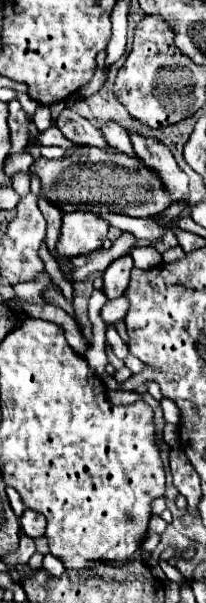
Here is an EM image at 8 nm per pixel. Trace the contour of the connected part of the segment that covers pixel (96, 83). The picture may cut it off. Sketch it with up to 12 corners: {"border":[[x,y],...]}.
{"border":[[106,51],[96,56],[96,73],[82,89],[81,97],[98,92],[106,82]]}

